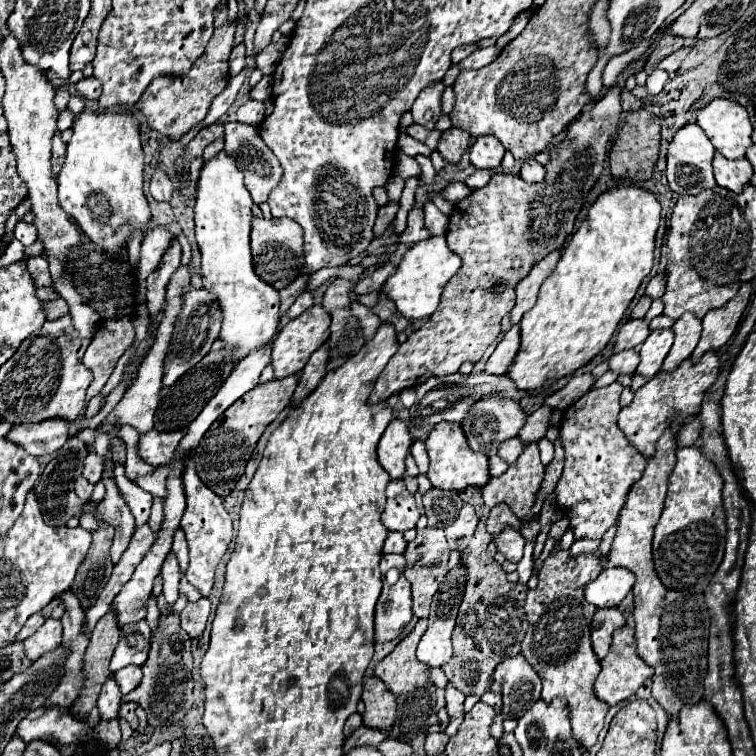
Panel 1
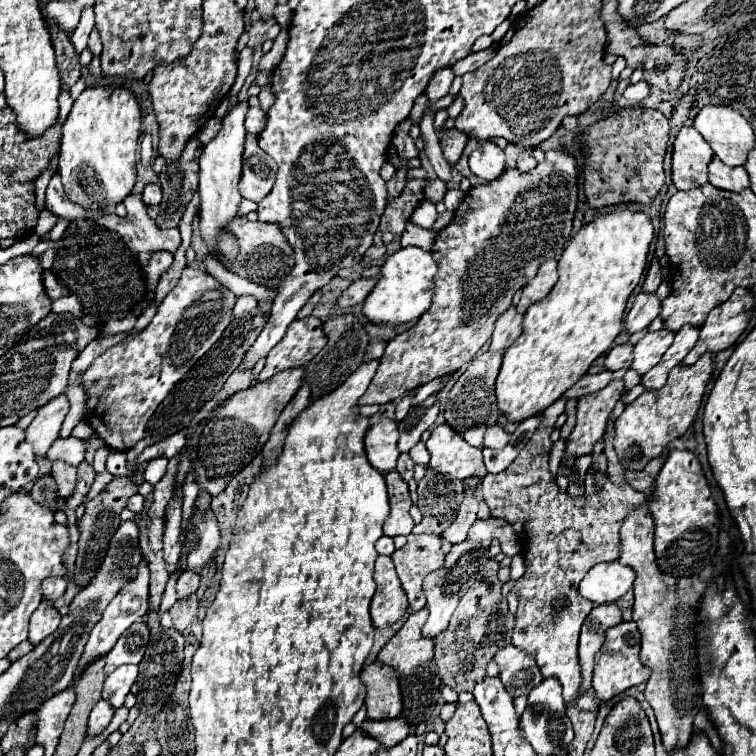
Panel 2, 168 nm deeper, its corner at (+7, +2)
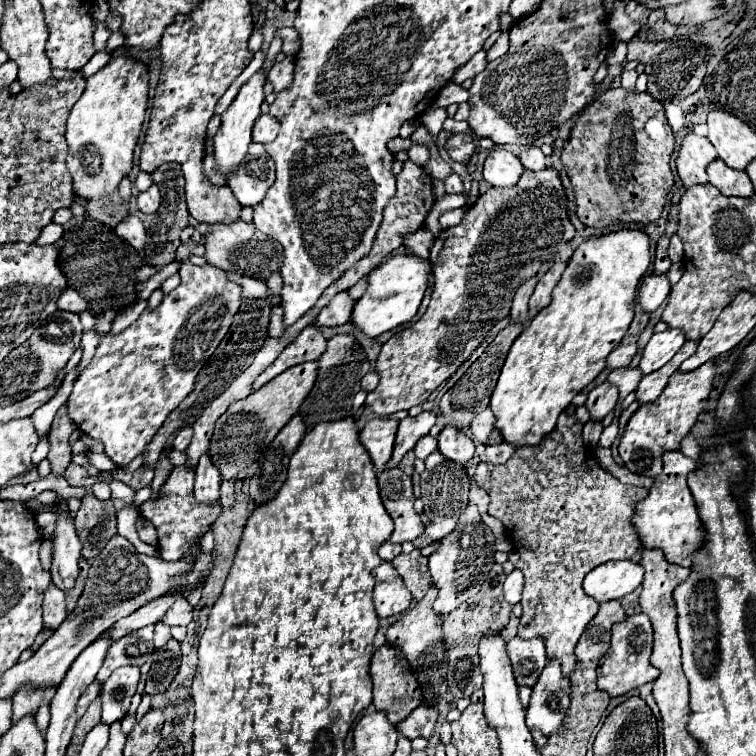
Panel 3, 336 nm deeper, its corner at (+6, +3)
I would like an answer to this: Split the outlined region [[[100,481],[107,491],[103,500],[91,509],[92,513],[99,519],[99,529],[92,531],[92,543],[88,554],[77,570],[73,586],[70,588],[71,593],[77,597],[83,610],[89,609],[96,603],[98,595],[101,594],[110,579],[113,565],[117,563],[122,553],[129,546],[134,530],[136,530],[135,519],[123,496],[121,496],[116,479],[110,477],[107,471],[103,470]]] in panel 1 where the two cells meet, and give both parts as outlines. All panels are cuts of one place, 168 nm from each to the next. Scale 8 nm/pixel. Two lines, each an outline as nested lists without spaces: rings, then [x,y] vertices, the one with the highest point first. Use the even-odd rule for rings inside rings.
[[[103,470],[100,481],[107,491],[103,500],[95,504],[91,511],[104,526],[113,527],[110,558],[115,564],[129,546],[134,530],[136,530],[135,519],[121,496],[116,479],[110,477],[107,471]]]
[[[99,522],[96,531],[92,531],[92,543],[83,563],[77,570],[71,593],[77,597],[83,610],[96,603],[110,579],[113,560],[110,558],[110,548],[114,530],[112,526],[104,526]]]

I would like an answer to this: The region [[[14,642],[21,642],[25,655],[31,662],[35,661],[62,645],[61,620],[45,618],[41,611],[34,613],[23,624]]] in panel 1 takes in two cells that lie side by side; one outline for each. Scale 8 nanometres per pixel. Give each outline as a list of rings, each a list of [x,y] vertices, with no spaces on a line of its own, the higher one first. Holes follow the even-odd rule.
[[[41,611],[34,613],[27,619],[26,623],[23,624],[21,630],[19,630],[19,634],[15,637],[14,642],[23,642],[29,635],[33,635],[37,629],[45,622],[45,617],[43,617],[43,613]]]
[[[45,618],[43,625],[29,635],[23,642],[25,655],[30,661],[35,661],[44,653],[49,653],[62,645],[61,620]]]

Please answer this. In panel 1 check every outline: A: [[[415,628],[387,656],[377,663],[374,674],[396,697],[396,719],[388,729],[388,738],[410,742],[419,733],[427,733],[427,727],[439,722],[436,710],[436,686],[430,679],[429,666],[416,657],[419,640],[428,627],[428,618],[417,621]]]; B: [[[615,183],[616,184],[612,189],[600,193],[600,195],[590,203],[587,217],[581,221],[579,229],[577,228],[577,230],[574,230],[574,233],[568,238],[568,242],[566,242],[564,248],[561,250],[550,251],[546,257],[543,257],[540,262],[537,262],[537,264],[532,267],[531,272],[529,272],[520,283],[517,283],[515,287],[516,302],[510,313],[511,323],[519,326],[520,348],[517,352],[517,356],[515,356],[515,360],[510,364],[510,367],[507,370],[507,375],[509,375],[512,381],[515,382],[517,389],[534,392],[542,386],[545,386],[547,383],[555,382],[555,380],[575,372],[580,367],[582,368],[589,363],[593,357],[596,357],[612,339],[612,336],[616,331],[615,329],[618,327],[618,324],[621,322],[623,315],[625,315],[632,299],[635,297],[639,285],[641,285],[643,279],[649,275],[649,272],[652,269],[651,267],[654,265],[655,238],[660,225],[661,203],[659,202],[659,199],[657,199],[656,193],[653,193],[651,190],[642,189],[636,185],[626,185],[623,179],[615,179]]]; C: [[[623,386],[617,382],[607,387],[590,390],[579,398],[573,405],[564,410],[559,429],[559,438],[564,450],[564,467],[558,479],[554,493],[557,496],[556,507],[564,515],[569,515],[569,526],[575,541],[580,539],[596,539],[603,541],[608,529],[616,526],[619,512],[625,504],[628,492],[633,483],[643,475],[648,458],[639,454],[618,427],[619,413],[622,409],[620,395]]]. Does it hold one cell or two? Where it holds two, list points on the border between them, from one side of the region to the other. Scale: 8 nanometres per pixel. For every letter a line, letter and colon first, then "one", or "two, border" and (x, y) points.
A: one
B: two, border (561, 250), (561, 254), (552, 270), (540, 284), (536, 301), (522, 315), (518, 324)
C: one

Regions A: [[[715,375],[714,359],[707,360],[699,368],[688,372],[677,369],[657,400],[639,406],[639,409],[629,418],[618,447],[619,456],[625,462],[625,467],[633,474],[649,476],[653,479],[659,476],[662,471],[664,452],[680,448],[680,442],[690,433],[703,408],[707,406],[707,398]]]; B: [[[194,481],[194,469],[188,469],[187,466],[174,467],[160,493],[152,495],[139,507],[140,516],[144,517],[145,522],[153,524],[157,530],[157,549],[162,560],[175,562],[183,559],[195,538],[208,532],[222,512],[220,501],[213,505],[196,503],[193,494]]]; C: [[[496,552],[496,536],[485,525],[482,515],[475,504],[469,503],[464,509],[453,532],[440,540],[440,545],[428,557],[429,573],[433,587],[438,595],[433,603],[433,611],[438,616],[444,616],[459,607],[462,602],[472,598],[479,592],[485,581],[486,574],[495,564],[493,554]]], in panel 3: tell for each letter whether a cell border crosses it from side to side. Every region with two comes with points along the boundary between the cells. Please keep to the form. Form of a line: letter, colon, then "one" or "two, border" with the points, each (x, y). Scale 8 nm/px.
A: one
B: one
C: one

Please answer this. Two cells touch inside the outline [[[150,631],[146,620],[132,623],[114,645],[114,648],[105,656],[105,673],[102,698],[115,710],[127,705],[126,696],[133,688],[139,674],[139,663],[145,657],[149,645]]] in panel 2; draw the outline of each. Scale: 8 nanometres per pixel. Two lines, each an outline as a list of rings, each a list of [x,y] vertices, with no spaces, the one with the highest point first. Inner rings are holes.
[[[146,620],[132,623],[105,656],[105,673],[124,664],[139,664],[149,645],[150,631]]]
[[[124,664],[104,680],[102,698],[115,710],[127,705],[126,696],[133,688],[139,674],[139,664]]]

